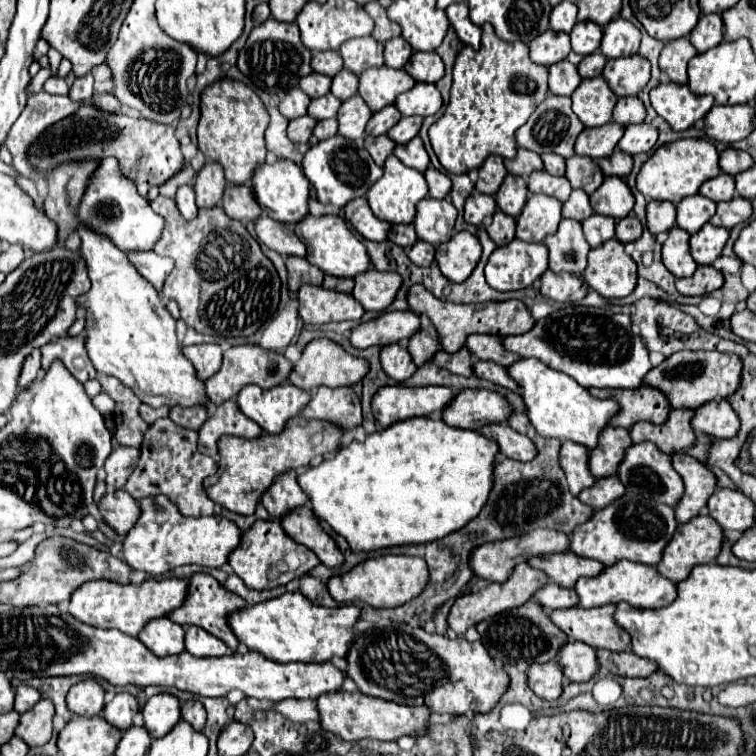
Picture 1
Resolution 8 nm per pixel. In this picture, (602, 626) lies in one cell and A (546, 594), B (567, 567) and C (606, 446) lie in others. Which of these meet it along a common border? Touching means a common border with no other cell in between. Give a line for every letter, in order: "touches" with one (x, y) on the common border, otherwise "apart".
A: touches (563, 608)
B: apart
C: apart

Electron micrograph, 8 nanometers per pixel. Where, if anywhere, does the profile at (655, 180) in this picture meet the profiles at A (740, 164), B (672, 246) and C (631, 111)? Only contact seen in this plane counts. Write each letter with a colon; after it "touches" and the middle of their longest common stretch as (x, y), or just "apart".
A: touches (719, 163)
B: apart
C: apart

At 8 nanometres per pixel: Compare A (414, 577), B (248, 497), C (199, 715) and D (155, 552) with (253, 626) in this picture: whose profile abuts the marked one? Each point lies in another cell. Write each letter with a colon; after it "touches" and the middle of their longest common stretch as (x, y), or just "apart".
A: touches (346, 602)
B: apart
C: apart
D: apart

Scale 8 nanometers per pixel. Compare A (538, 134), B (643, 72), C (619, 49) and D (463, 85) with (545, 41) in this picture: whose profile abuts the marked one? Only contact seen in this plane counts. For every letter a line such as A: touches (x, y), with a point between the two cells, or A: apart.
A: apart
B: apart
C: apart
D: touches (533, 61)

